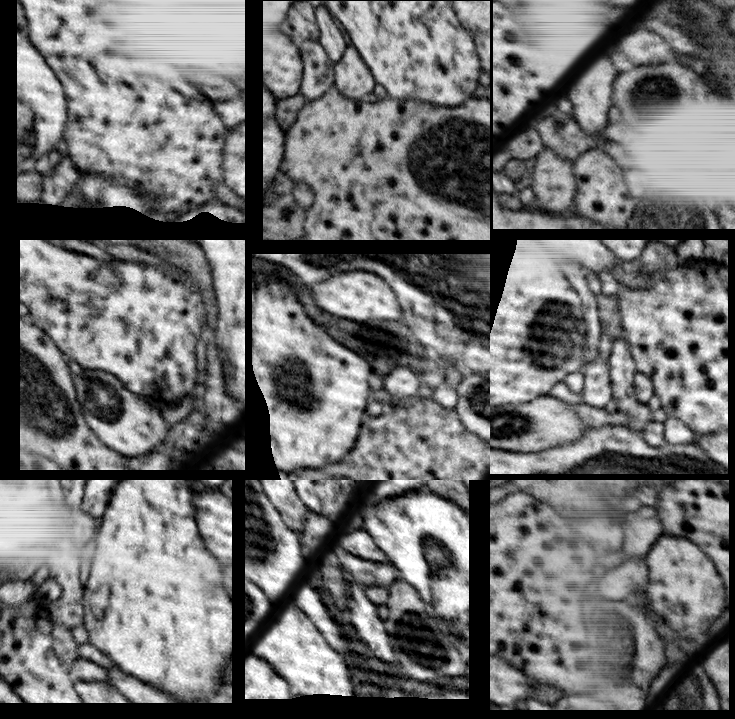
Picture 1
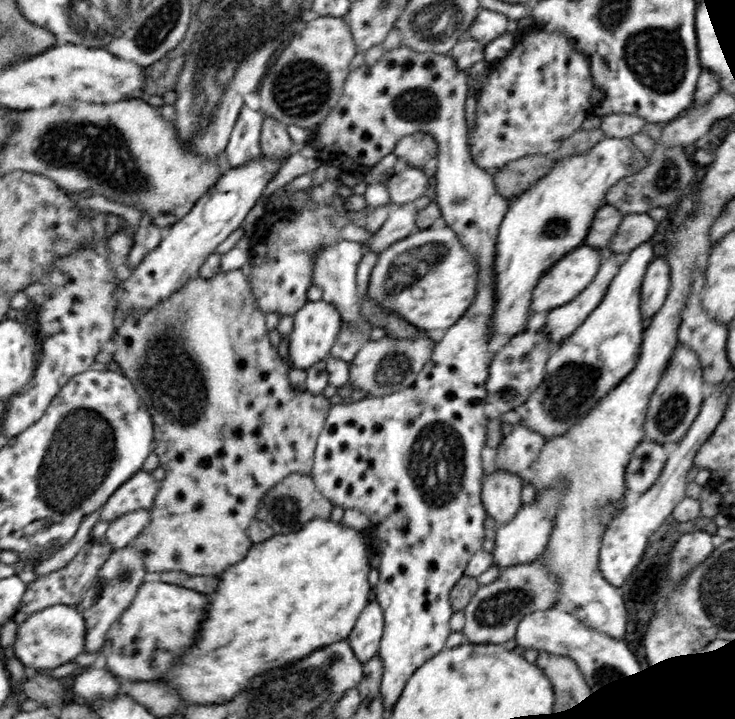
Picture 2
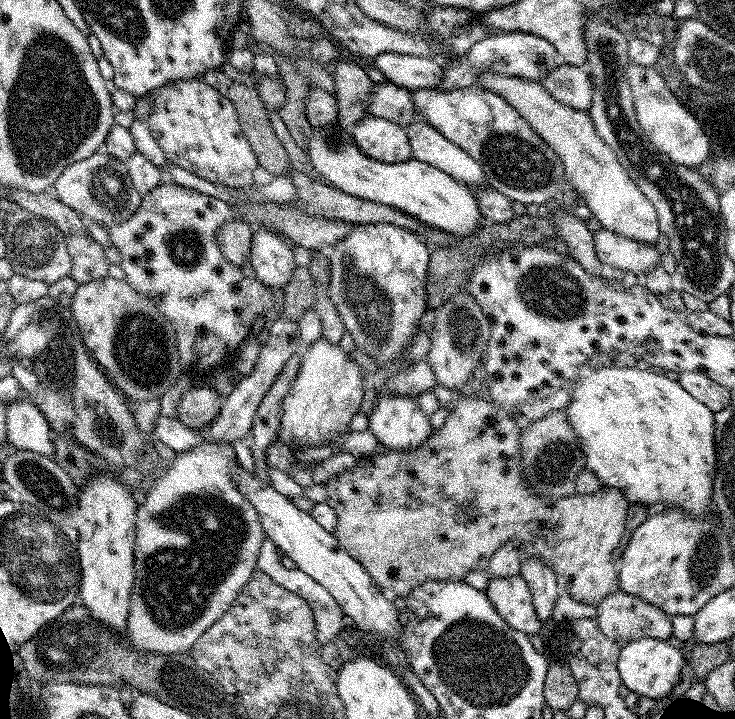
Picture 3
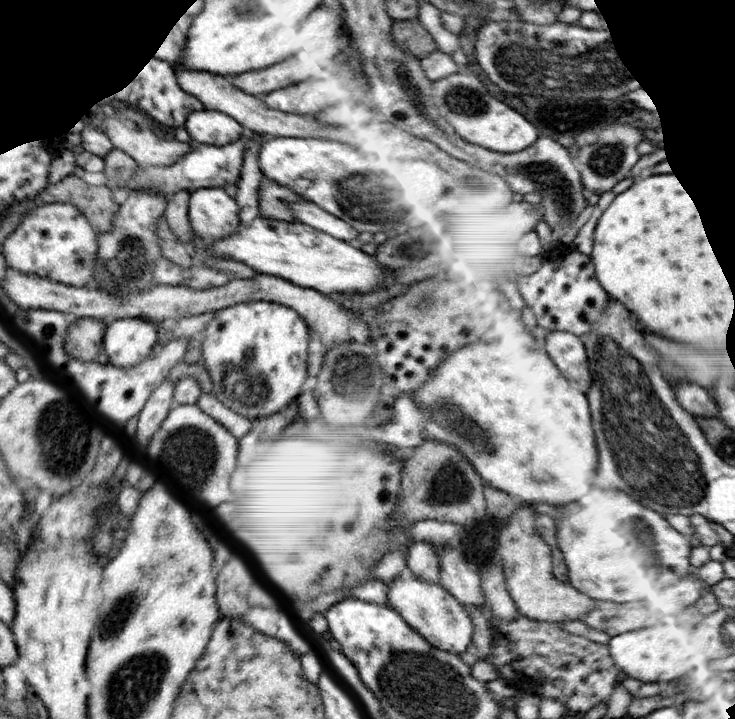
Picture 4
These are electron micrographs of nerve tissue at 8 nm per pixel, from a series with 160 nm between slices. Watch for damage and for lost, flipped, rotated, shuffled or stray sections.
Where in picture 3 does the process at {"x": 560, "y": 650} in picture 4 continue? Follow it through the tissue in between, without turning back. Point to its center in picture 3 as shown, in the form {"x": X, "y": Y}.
{"x": 594, "y": 662}

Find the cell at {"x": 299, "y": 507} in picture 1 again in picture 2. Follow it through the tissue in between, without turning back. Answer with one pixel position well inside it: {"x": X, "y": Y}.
{"x": 518, "y": 450}

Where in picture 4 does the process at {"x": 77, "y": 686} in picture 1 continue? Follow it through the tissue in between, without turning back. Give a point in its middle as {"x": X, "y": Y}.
{"x": 567, "y": 352}

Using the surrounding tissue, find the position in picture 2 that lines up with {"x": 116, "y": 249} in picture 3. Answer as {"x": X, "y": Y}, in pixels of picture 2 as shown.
{"x": 392, "y": 32}

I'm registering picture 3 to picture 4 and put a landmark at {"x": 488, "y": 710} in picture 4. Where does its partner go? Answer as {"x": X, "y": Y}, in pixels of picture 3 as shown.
{"x": 525, "y": 689}

